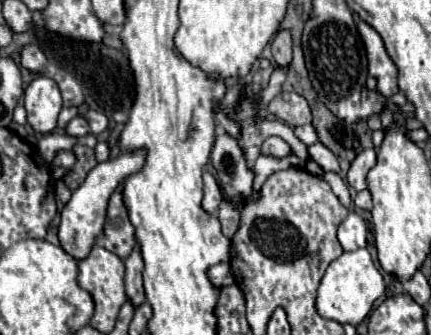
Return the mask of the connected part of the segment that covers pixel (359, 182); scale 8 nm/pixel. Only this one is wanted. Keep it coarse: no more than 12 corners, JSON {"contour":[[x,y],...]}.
{"contour":[[374,148],[362,150],[348,170],[354,190],[366,188],[366,174],[376,164]]}

